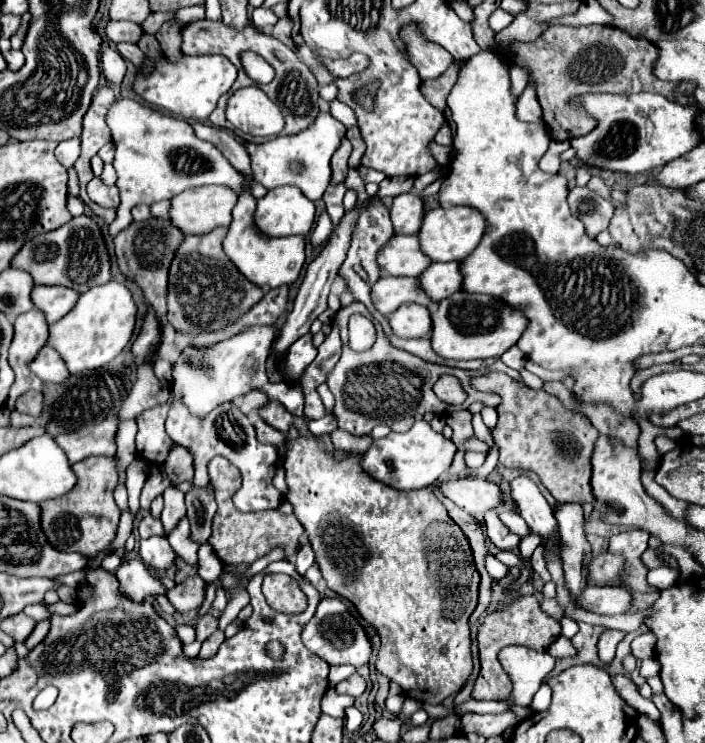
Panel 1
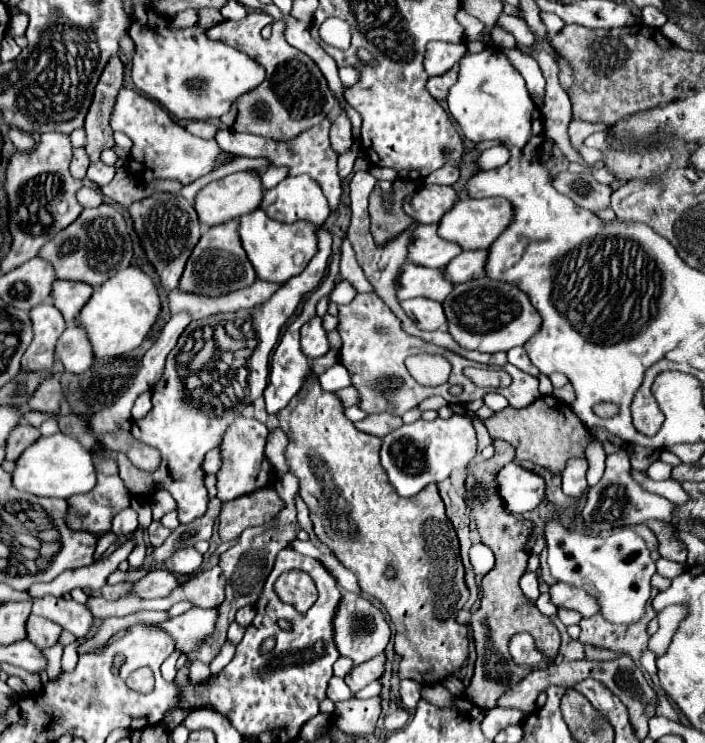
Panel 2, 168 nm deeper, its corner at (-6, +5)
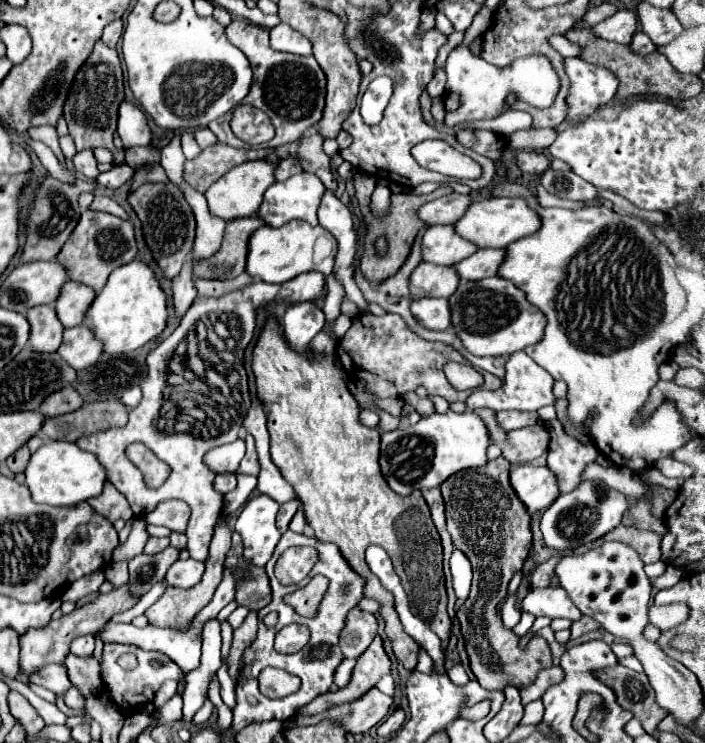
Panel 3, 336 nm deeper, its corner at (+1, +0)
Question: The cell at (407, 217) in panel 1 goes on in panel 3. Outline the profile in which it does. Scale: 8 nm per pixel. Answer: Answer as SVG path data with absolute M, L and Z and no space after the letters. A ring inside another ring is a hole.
M452 193L452 195L446 195L446 197L440 197L440 199L434 199L426 205L422 205L418 209L418 215L420 219L424 219L428 225L454 225L456 219L460 219L464 215L464 211L470 207L472 199L470 195L458 195L458 193Z

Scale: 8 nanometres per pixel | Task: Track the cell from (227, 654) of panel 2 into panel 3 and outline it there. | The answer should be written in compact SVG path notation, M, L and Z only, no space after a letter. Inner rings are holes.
M205 701L204 705L197 711L192 719L193 724L203 724L213 713L214 705L211 701Z

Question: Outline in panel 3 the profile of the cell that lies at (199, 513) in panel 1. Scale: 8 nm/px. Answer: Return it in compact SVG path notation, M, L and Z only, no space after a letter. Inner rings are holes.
M168 547L166 551L158 553L158 555L146 555L140 553L138 557L128 561L128 569L130 569L130 593L140 599L144 593L148 593L152 589L154 583L158 583L160 579L164 579L168 567L176 561L178 557L178 549Z

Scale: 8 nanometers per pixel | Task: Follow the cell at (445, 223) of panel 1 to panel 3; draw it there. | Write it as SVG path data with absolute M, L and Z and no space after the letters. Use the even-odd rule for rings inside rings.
M492 197L486 201L472 203L466 215L454 227L464 239L476 243L480 249L508 247L508 243L514 243L516 239L522 239L524 235L536 233L540 229L540 215L522 197Z

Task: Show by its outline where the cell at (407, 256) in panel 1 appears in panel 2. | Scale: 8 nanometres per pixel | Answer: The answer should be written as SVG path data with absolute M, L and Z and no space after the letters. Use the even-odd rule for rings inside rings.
M419 224L419 226L415 226L415 230L411 234L411 246L407 246L407 260L415 262L419 266L427 266L427 268L443 268L459 252L461 250L459 250L457 244L447 242L447 240L437 236L437 224Z

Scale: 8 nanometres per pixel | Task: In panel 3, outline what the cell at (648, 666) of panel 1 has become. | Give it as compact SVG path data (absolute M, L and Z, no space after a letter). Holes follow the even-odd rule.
M682 603L666 605L666 607L648 607L648 619L660 631L666 631L666 629L680 625L686 617L688 617L688 607Z

